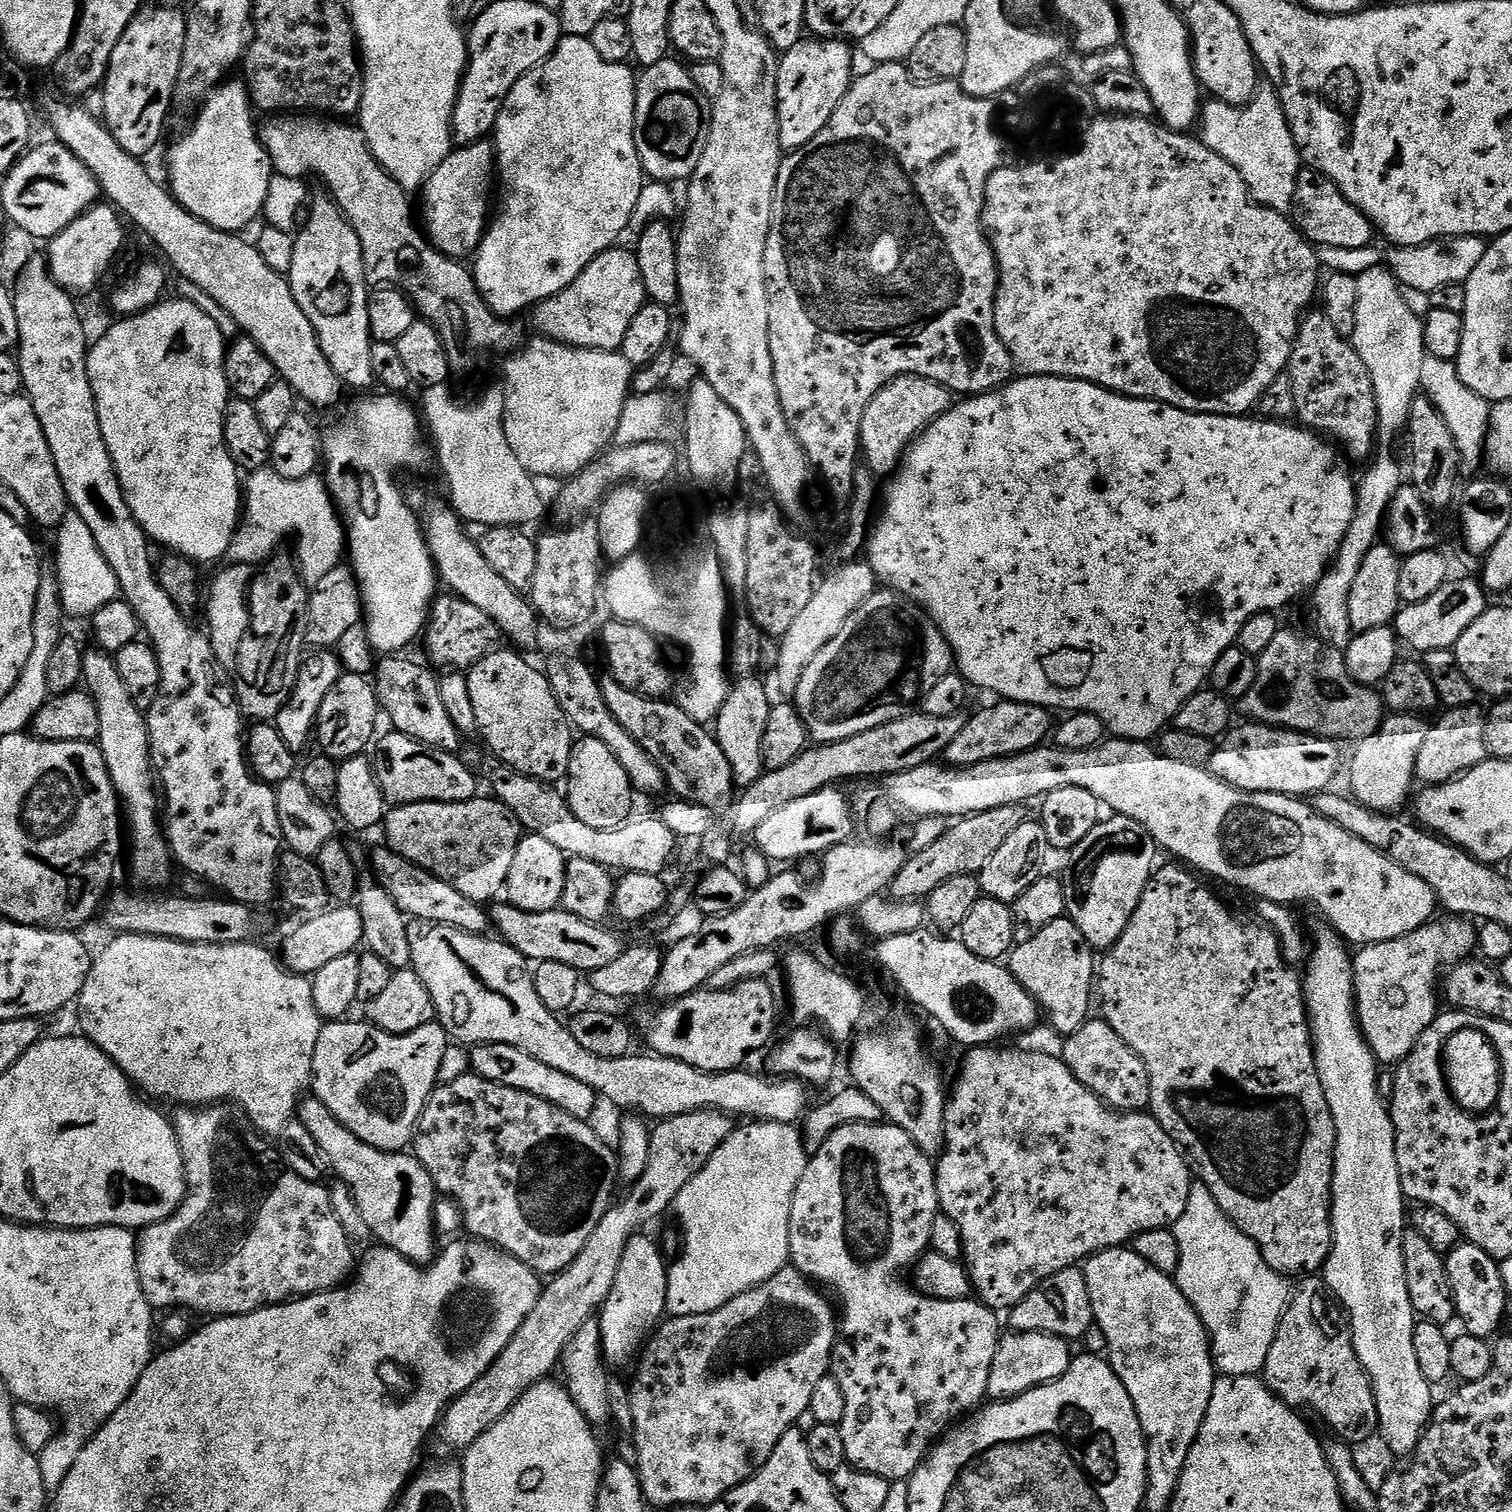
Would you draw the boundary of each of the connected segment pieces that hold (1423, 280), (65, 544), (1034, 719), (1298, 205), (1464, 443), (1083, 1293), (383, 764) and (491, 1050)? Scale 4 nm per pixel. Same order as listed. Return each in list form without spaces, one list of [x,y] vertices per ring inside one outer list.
[[[1458,236],[1442,240],[1432,240],[1422,246],[1405,248],[1389,247],[1386,252],[1386,264],[1396,273],[1397,280],[1405,289],[1431,294],[1451,284],[1464,284],[1470,274],[1482,262],[1486,244],[1478,236]]]
[[[75,514],[58,529],[60,537],[56,540],[56,565],[54,571],[60,582],[61,602],[69,617],[85,616],[91,618],[103,606],[121,595],[120,584],[106,558],[98,550],[94,542],[94,534],[90,534],[90,526],[82,522],[82,518]]]
[[[1013,700],[1000,702],[997,708],[988,708],[960,731],[958,738],[950,742],[943,759],[952,766],[971,766],[987,760],[1002,760],[1006,756],[1018,756],[1021,752],[1031,752],[1041,747],[1048,735],[1053,735],[1053,713],[1046,708],[1037,708],[1031,704],[1016,704]]]
[[[1301,171],[1298,178],[1294,216],[1305,238],[1320,248],[1358,250],[1369,247],[1373,243],[1372,221],[1366,218],[1366,214],[1362,214],[1362,210],[1358,210],[1358,206],[1354,206],[1345,198],[1342,190],[1338,190],[1336,183],[1323,176],[1321,172]]]
[[[1425,357],[1423,362],[1423,382],[1421,384],[1425,395],[1432,405],[1442,414],[1443,420],[1450,426],[1461,458],[1461,473],[1471,475],[1483,465],[1486,452],[1489,422],[1491,420],[1491,403],[1481,398],[1479,392],[1470,390],[1463,383],[1455,370],[1453,363],[1444,359]]]
[[[1079,1267],[1067,1268],[1054,1274],[1046,1283],[1040,1284],[1022,1302],[1018,1302],[1007,1313],[1006,1319],[1012,1323],[1011,1331],[1041,1332],[1051,1336],[1063,1336],[1075,1341],[1075,1336],[1084,1336],[1093,1331],[1094,1315],[1088,1282]]]
[[[393,735],[393,740],[380,752],[378,783],[385,797],[393,805],[417,804],[437,800],[443,804],[457,804],[477,795],[476,776],[463,764],[455,752],[443,752],[409,736]]]
[[[477,1044],[471,1049],[472,1068],[475,1075],[502,1086],[510,1086],[514,1090],[522,1090],[526,1094],[534,1094],[579,1120],[591,1121],[592,1111],[598,1102],[597,1093],[590,1086],[578,1082],[578,1078],[570,1078],[570,1074],[562,1074],[562,1070],[554,1070],[554,1066],[546,1066],[546,1062],[538,1062],[526,1050],[518,1050],[505,1044]]]

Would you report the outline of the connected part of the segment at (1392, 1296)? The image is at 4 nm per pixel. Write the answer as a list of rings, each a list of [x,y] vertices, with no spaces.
[[[1323,927],[1317,930],[1316,940],[1314,936],[1314,947],[1306,964],[1308,978],[1306,976],[1304,980],[1305,999],[1309,1005],[1310,1027],[1316,1049],[1316,1069],[1336,1127],[1336,1177],[1333,1180],[1332,1195],[1333,1248],[1328,1261],[1324,1263],[1322,1277],[1332,1287],[1331,1295],[1342,1305],[1350,1321],[1350,1343],[1356,1347],[1358,1358],[1372,1379],[1380,1419],[1379,1435],[1384,1435],[1390,1451],[1408,1458],[1415,1453],[1425,1430],[1432,1423],[1434,1384],[1426,1378],[1420,1365],[1420,1354],[1416,1350],[1418,1317],[1410,1302],[1408,1289],[1408,1256],[1404,1252],[1406,1197],[1398,1166],[1396,1127],[1385,1093],[1384,1096],[1380,1093],[1381,1069],[1362,1031],[1356,1008],[1353,953],[1348,953],[1349,945],[1345,937],[1335,928]]]

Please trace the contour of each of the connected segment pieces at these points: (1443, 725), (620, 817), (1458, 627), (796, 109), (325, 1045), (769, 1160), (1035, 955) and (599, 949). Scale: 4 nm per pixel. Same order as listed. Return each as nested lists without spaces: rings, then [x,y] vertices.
[[[1480,706],[1470,708],[1448,708],[1445,716],[1429,731],[1426,742],[1419,754],[1416,764],[1416,776],[1424,786],[1449,784],[1489,759],[1488,718],[1485,709]]]
[[[596,737],[582,739],[575,749],[566,782],[568,804],[586,826],[602,830],[622,828],[635,815],[636,787],[611,747]]]
[[[1455,580],[1443,584],[1438,594],[1430,594],[1426,602],[1401,607],[1396,613],[1394,631],[1407,647],[1409,644],[1421,654],[1455,649],[1458,638],[1462,638],[1462,634],[1470,630],[1470,626],[1474,626],[1474,622],[1478,622],[1478,618],[1482,618],[1482,614],[1488,611],[1489,597],[1477,581],[1476,585],[1472,580]]]
[[[840,38],[808,39],[801,39],[799,44],[787,49],[780,61],[780,142],[785,149],[807,149],[831,122],[833,114],[852,89],[852,52],[844,45],[847,43]]]
[[[345,1018],[328,1022],[320,1029],[318,1046],[312,1063],[311,1091],[315,1099],[321,1100],[362,1142],[383,1152],[404,1152],[415,1141],[424,1107],[432,1093],[437,1091],[436,1079],[448,1052],[450,1037],[438,1022],[433,1022],[414,1030],[405,1036],[395,1036],[365,1022],[363,1019]]]
[[[766,1120],[745,1125],[725,1138],[718,1158],[713,1158],[676,1199],[674,1213],[680,1219],[684,1236],[678,1256],[680,1261],[668,1269],[668,1312],[672,1316],[710,1314],[743,1292],[765,1284],[789,1263],[794,1227],[792,1203],[808,1169],[810,1152],[804,1149],[804,1140],[796,1124]]]
[[[1061,918],[1052,921],[1040,932],[1031,935],[1029,938],[1030,940],[1026,941],[1025,944],[1020,942],[1013,947],[1010,953],[1010,961],[1012,960],[1012,964],[1010,963],[1010,971],[1012,975],[1015,976],[1016,981],[1018,981],[1023,988],[1027,989],[1032,996],[1036,997],[1041,1009],[1046,1013],[1046,1020],[1049,1020],[1049,1022],[1061,1032],[1061,1037],[1072,1037],[1084,1024],[1087,1024],[1090,1019],[1090,1013],[1088,1013],[1088,1011],[1092,1008],[1092,983],[1098,980],[1098,960],[1092,957],[1095,956],[1094,950],[1088,945],[1088,939],[1082,934],[1082,930],[1078,930],[1078,926],[1071,918]]]
[[[501,904],[499,935],[529,962],[566,962],[566,966],[574,966],[582,974],[591,974],[602,970],[602,966],[610,966],[610,962],[626,950],[614,933],[604,929],[606,927],[584,921],[574,913],[565,910],[527,912],[514,904]]]

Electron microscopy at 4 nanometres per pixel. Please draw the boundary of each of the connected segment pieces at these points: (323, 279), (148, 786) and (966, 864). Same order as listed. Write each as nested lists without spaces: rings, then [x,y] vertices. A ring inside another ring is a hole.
[[[327,199],[311,201],[312,217],[309,218],[304,233],[295,237],[293,266],[286,279],[292,285],[292,293],[298,306],[302,306],[302,314],[306,314],[306,318],[310,318],[310,326],[314,326],[322,350],[340,381],[347,387],[349,384],[352,388],[368,388],[372,383],[375,385],[378,380],[378,360],[372,357],[374,341],[370,324],[372,301],[368,267],[364,265],[362,242],[354,230],[354,226],[340,211],[335,199]]]
[[[91,650],[84,653],[84,676],[83,683],[86,691],[91,696],[92,701],[98,706],[100,715],[100,748],[104,752],[104,757],[108,763],[108,769],[112,775],[112,781],[116,787],[116,794],[120,797],[123,811],[132,819],[132,840],[136,843],[136,849],[132,852],[132,868],[136,871],[136,876],[140,880],[145,880],[148,884],[164,884],[172,876],[172,860],[174,864],[174,852],[169,841],[160,833],[160,816],[156,811],[161,811],[162,800],[156,797],[158,792],[158,776],[154,771],[154,757],[152,754],[152,733],[148,731],[148,721],[145,713],[140,713],[140,708],[136,705],[136,700],[132,697],[132,692],[128,689],[128,684],[124,681],[124,676],[120,673],[120,668],[115,664],[113,657],[103,650]]]
[[[1013,806],[999,808],[993,812],[980,812],[977,816],[965,816],[957,819],[952,829],[941,833],[939,839],[930,848],[921,848],[907,862],[896,876],[890,889],[891,895],[900,902],[920,902],[932,895],[938,886],[950,882],[959,876],[976,876],[983,873],[1002,842],[1022,823],[1021,809]]]

